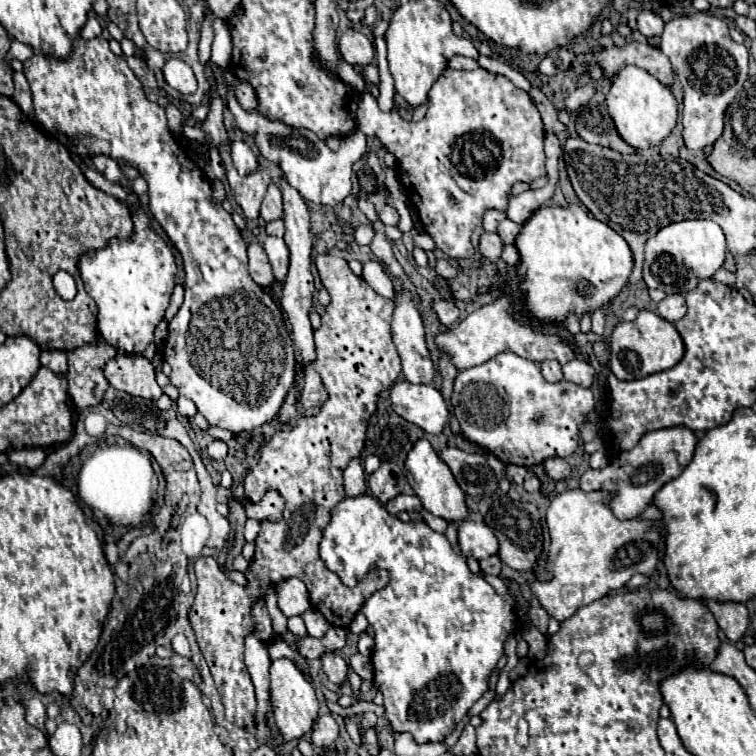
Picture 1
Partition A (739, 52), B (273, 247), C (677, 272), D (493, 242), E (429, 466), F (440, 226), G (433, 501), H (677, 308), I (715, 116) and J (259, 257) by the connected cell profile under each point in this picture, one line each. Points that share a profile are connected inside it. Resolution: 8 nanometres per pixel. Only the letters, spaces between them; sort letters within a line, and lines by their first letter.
A I
B
C
D
E G
F
H
J

